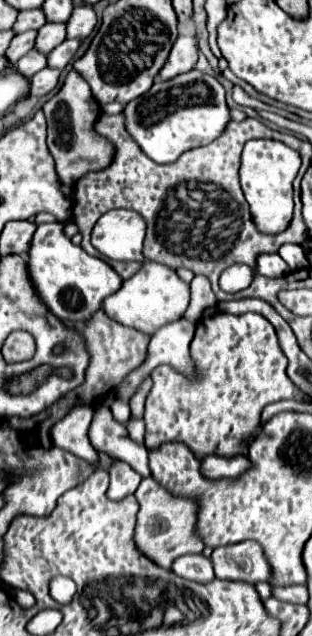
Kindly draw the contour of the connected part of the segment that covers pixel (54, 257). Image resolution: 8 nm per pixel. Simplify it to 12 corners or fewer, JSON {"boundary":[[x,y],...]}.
{"boundary":[[42,223],[30,277],[62,321],[84,323],[120,275]]}

